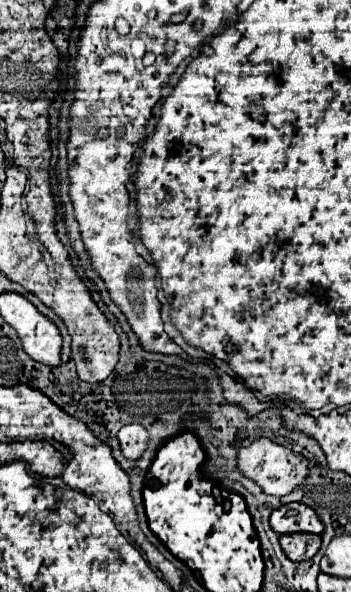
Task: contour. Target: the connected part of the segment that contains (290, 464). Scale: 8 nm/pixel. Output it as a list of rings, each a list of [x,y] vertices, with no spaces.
[[[259,438],[253,444],[249,444],[247,448],[241,448],[237,458],[239,458],[239,470],[247,478],[255,480],[261,486],[261,490],[271,496],[287,496],[297,486],[301,486],[309,474],[309,460],[305,456],[295,454],[293,450],[289,450],[281,444],[275,444],[269,438]]]

